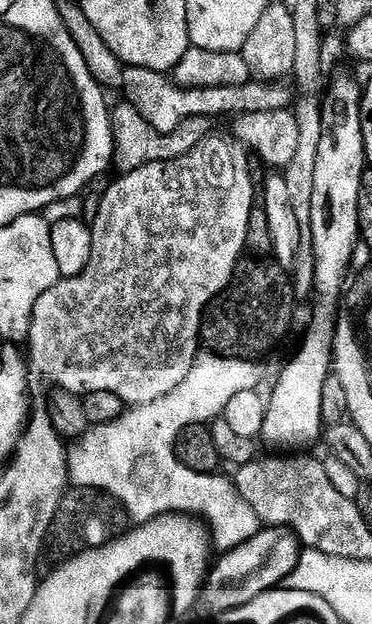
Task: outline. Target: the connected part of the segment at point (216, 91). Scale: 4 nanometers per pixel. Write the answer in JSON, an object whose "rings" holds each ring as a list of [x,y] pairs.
{"rings":[[[127,67],[123,73],[121,91],[124,91],[126,102],[132,103],[142,113],[147,121],[161,133],[175,131],[187,119],[218,120],[218,115],[238,117],[249,113],[265,113],[266,111],[282,111],[290,108],[291,95],[279,81],[248,81],[240,85],[217,85],[216,87],[180,87],[174,78],[168,77],[162,71],[145,69],[144,67]]]}

